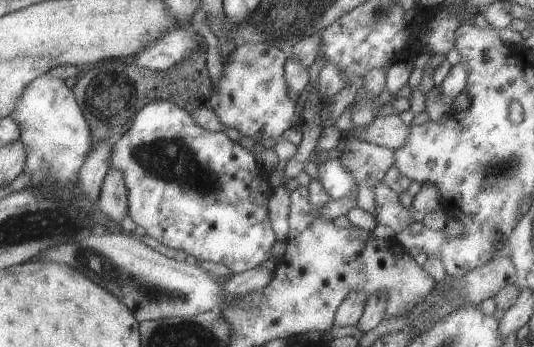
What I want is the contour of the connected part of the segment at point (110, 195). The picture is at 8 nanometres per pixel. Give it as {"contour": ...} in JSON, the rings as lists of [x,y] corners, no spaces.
{"contour":[[[113,169],[103,188],[99,204],[101,211],[113,221],[121,222],[130,214],[130,195],[123,172]]]}

